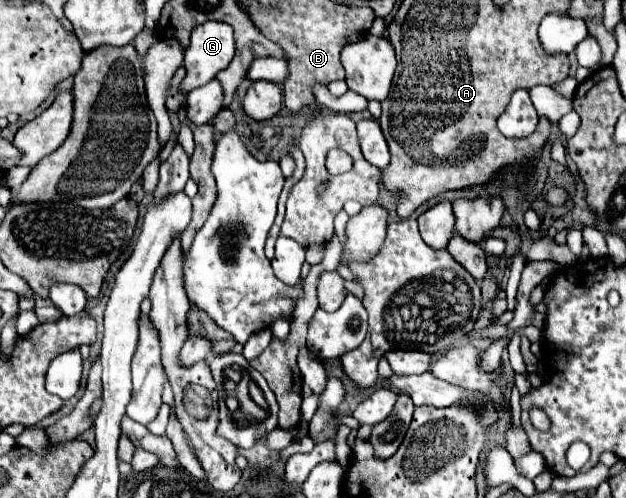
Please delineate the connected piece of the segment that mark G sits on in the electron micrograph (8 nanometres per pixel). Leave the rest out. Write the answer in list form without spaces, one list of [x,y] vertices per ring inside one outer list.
[[[207,20],[191,32],[191,44],[185,50],[187,76],[181,84],[183,92],[191,92],[211,78],[235,56],[235,34],[227,22]]]

